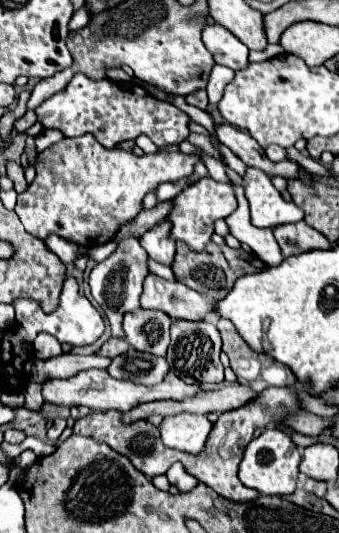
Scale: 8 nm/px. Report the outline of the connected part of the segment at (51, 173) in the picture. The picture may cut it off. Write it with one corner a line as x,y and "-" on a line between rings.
92,133
64,137
36,155
36,179
18,195
16,215
24,229
38,239
58,235
82,247
104,245
114,237
124,221
130,221
142,211
142,199
146,193
164,181
174,183
188,177
200,161
200,155
202,149
192,155
182,151
136,155
122,147
104,147

